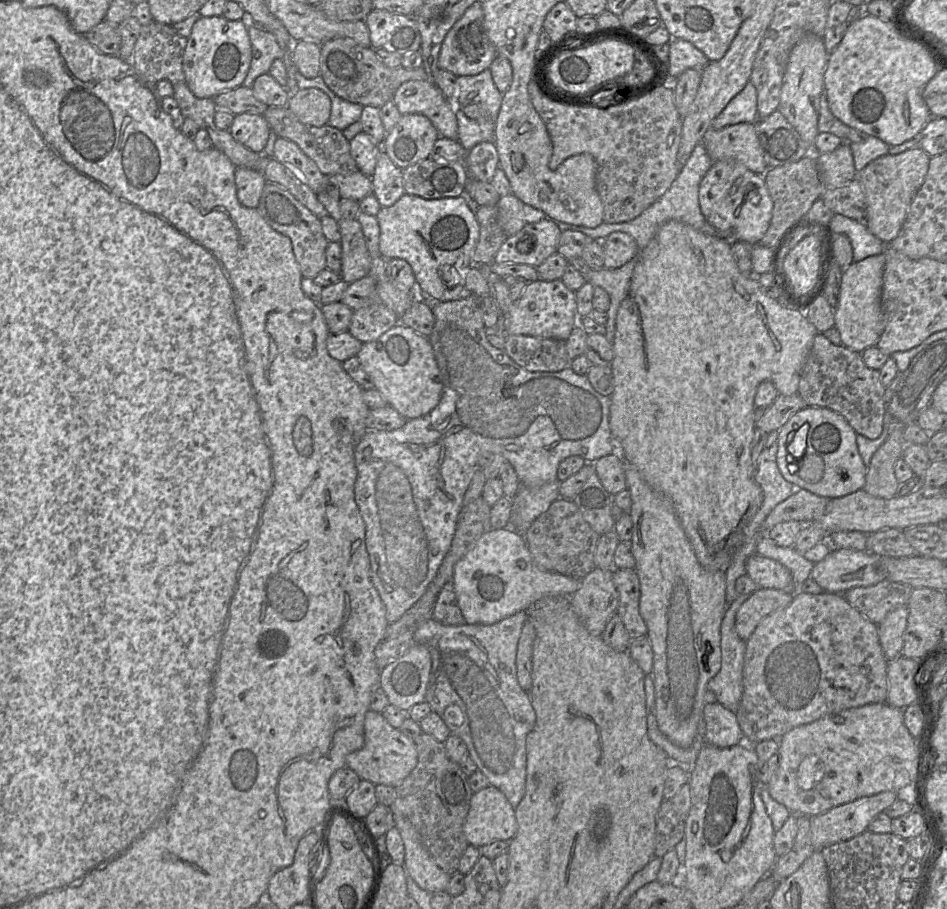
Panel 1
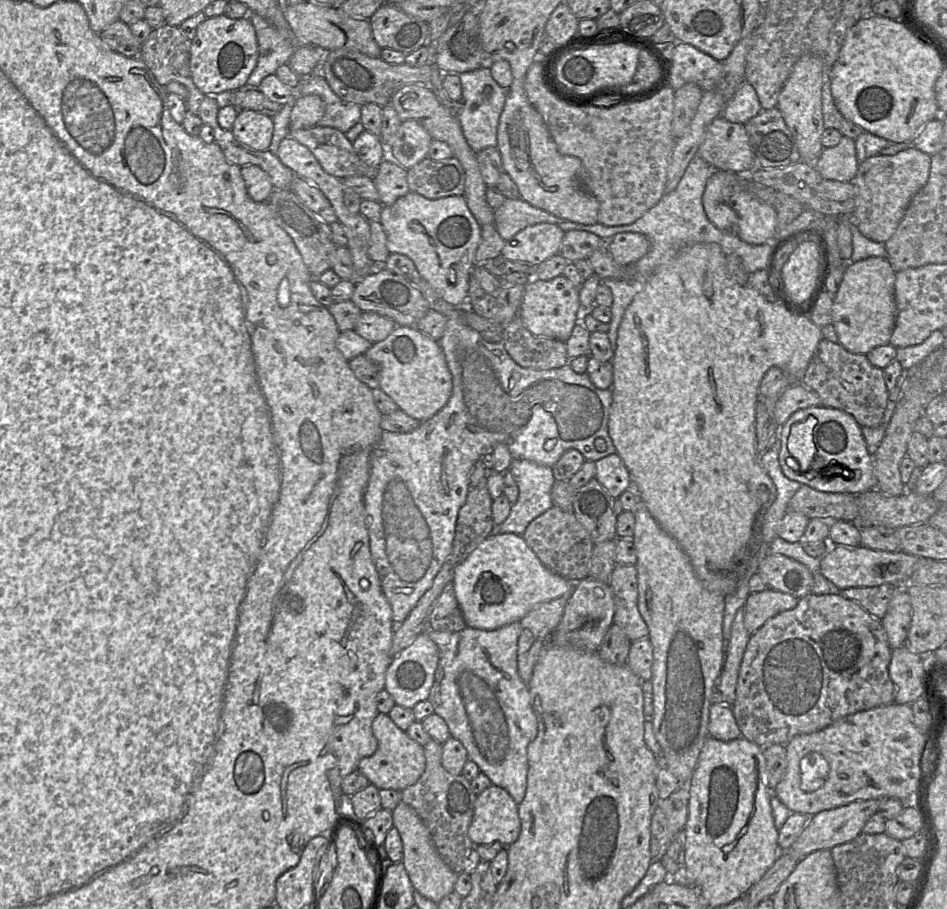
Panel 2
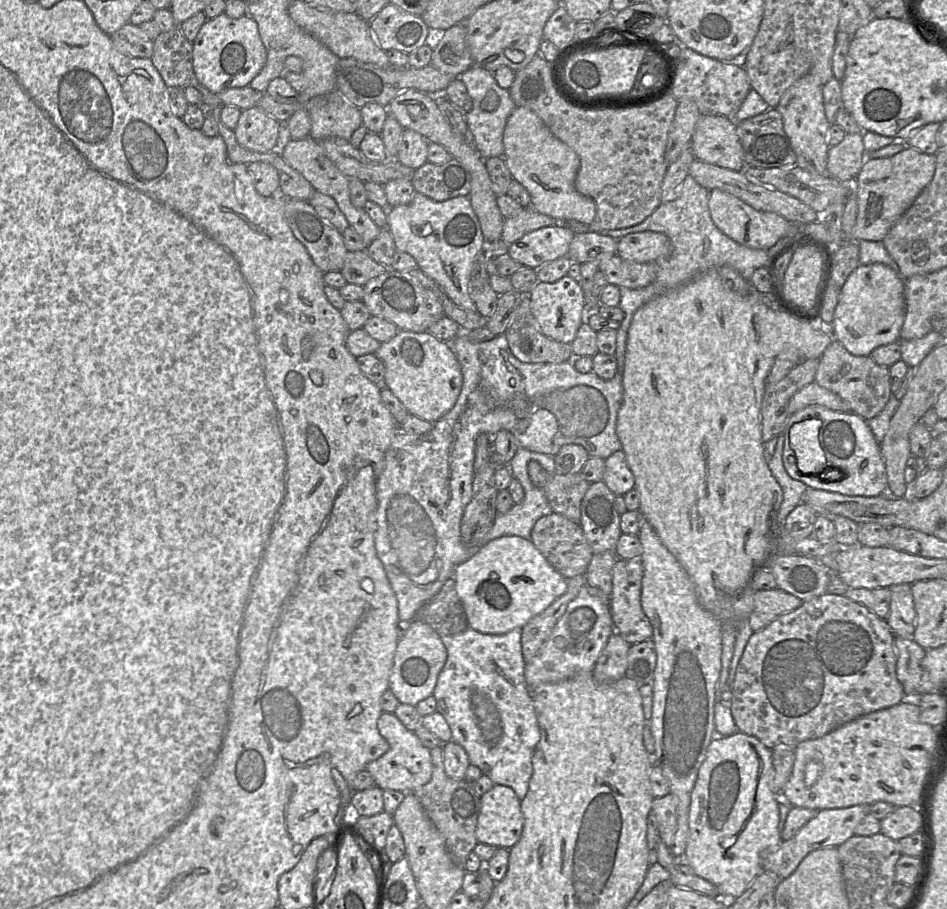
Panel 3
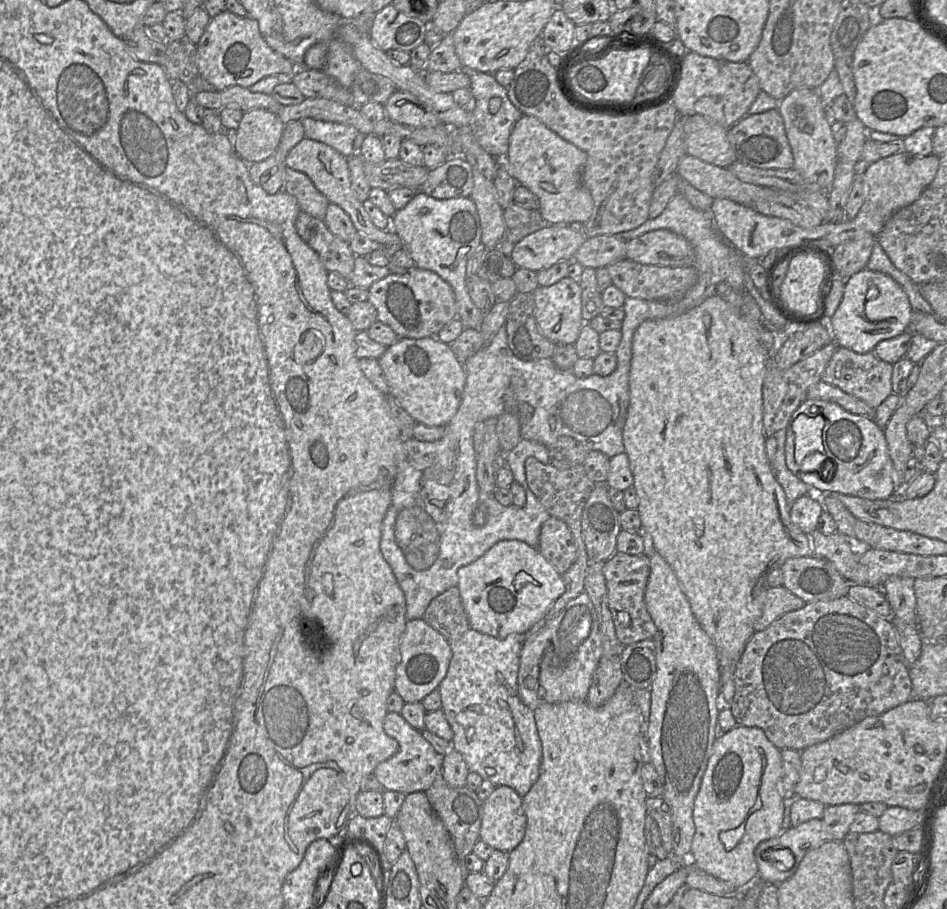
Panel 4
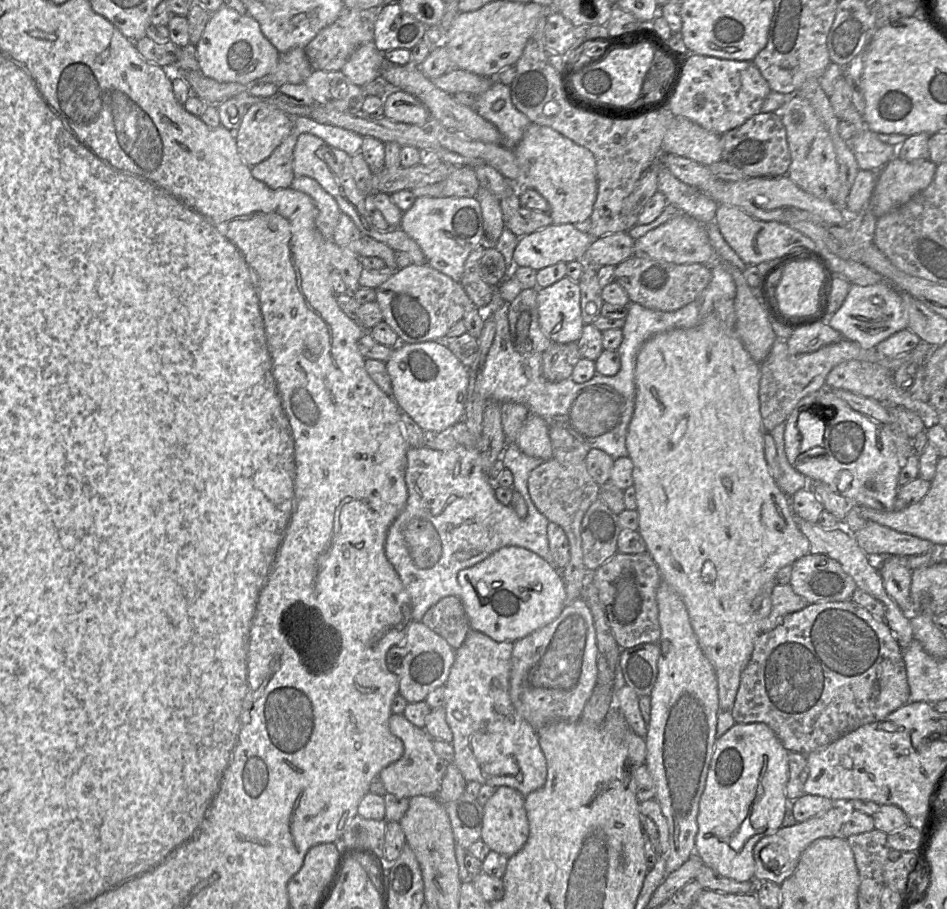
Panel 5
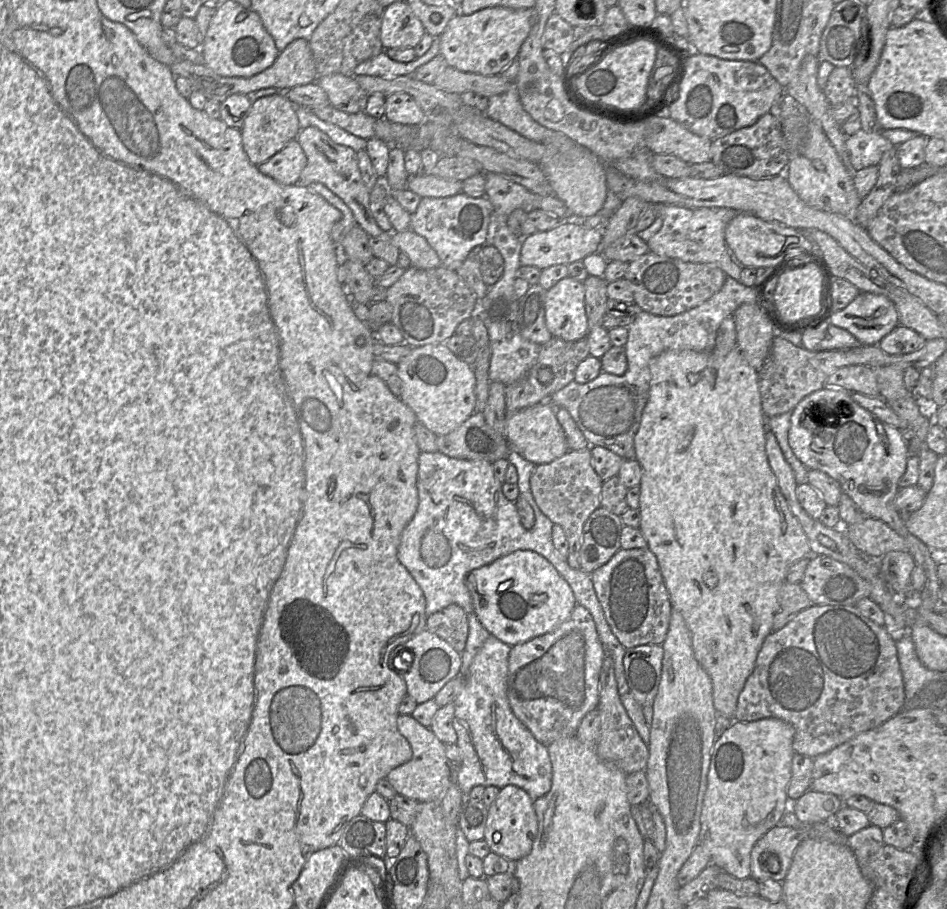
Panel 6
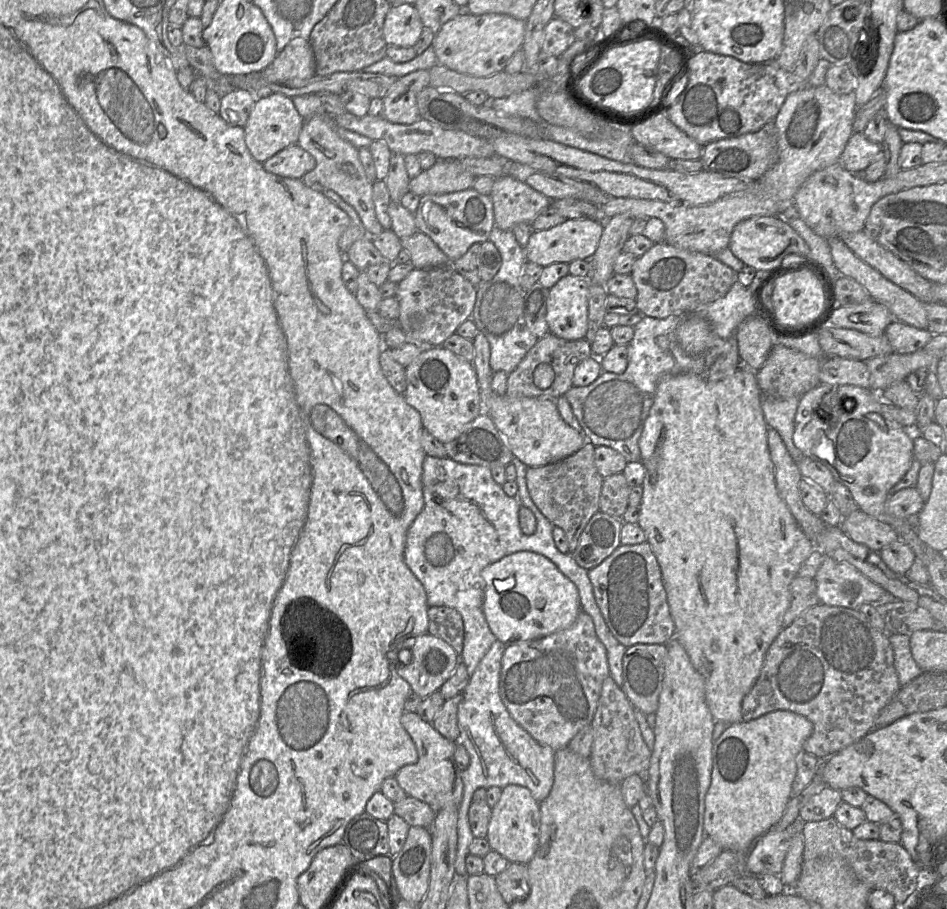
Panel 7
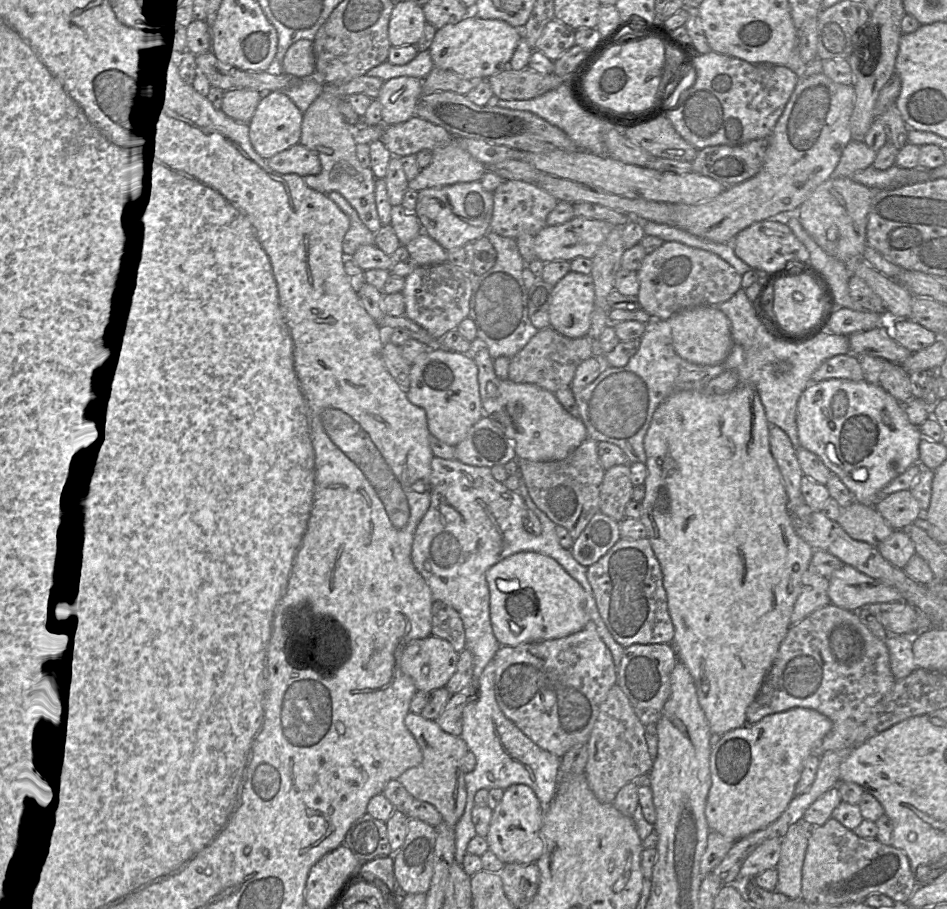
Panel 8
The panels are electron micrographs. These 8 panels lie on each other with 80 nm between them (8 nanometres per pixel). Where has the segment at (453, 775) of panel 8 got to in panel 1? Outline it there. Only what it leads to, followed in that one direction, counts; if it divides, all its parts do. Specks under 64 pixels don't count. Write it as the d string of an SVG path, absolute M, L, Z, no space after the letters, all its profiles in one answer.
M368 710L364 719L364 745L346 756L346 767L355 771L360 779L370 781L374 785L396 787L415 768L417 761L415 742L391 726L382 713Z

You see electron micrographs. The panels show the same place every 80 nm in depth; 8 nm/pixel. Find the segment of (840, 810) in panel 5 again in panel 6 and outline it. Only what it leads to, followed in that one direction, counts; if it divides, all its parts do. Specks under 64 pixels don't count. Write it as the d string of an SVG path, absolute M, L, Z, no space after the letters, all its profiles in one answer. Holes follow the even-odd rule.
M781 824L770 829L752 848L751 877L757 881L772 879L782 883L791 867L796 849L809 837L809 829L810 826L792 828ZM763 853L777 856L780 864L777 873L768 871L763 863L761 865L760 857Z

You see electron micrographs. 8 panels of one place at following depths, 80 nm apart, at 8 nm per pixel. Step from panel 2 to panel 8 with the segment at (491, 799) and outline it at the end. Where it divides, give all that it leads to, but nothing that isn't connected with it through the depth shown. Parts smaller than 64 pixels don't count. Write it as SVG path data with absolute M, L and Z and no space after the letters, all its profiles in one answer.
M515 784L506 788L500 803L493 809L489 831L485 837L488 850L504 864L536 863L543 852L541 827L545 808L529 786Z

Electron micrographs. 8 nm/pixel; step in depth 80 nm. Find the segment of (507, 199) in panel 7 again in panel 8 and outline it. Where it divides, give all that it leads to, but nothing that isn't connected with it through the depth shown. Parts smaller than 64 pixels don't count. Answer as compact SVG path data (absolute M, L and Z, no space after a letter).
M504 180L493 192L493 214L490 231L500 236L516 239L521 234L535 236L546 227L546 218L558 200L535 183L521 180Z

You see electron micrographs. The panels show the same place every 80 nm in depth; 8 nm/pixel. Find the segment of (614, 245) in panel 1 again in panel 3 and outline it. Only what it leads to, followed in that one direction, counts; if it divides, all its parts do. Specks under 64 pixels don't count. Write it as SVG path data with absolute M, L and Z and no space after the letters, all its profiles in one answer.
M659 232L631 233L617 239L620 258L636 263L653 263L667 258L672 251L669 238Z

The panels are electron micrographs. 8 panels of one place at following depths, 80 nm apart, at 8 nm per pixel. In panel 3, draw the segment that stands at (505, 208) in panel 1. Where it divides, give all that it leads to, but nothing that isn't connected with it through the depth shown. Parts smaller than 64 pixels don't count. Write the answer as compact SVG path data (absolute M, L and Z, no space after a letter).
M524 208L517 216L504 219L501 239L507 244L512 244L525 234L542 227L565 227L565 222L538 213L532 208Z

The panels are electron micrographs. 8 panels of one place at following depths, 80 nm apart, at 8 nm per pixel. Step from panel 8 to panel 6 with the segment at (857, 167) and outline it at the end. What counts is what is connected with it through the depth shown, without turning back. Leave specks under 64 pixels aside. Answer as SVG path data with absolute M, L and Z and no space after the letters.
M858 130L845 138L853 168L858 171L871 165L878 165L884 152L893 146L880 132Z

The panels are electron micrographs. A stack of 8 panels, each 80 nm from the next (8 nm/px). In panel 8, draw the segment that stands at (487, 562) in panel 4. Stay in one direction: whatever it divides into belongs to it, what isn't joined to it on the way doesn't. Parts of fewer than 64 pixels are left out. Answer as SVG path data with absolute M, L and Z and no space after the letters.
M537 552L510 555L487 570L486 580L492 630L501 646L564 638L582 630L591 620L582 586L547 555Z

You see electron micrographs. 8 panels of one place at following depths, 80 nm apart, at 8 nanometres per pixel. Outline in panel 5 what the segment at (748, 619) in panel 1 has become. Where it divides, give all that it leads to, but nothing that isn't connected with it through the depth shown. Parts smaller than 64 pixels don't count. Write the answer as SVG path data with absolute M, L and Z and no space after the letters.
M777 584L771 593L771 611L763 621L761 632L773 630L781 620L794 612L802 610L808 603L797 595L790 584Z

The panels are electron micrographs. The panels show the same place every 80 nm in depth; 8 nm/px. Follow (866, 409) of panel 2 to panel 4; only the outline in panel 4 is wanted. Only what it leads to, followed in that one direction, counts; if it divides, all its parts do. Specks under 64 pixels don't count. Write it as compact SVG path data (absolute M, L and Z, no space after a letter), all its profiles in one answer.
M838 347L825 368L821 381L835 386L877 409L892 392L893 365L880 360L873 352L858 354L845 347Z

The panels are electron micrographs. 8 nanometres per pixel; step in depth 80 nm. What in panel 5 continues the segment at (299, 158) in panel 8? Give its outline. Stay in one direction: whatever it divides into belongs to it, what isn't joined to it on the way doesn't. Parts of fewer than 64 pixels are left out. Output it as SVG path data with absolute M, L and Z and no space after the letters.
M293 130L266 160L251 166L252 176L274 190L290 188L295 177L293 152L298 134Z

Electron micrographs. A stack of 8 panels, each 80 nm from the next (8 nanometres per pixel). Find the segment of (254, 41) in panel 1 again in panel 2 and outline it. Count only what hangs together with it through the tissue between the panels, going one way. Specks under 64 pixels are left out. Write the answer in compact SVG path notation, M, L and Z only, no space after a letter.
M249 13L248 16L255 29L259 55L246 86L257 88L266 76L275 74L279 66L287 64L296 48L302 43L297 40L294 33L291 37L283 37L261 16L255 13Z

